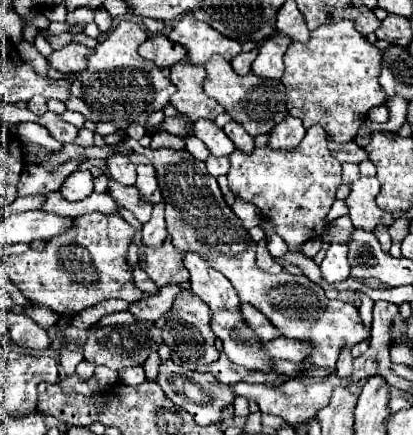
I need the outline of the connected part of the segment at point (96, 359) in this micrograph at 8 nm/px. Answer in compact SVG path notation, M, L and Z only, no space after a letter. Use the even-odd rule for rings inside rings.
M138 321L138 323L132 323L130 327L106 325L106 327L96 327L96 329L90 331L90 337L84 343L82 353L84 353L84 359L88 363L104 365L112 371L120 371L120 369L126 369L126 367L142 365L148 359L148 355L152 351L156 351L158 343L162 343L160 329L154 327L154 323L150 323L150 321Z

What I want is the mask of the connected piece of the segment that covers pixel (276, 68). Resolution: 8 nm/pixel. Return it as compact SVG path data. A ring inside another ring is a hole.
M274 33L270 39L266 39L258 49L256 61L252 63L252 73L256 73L258 77L280 79L284 73L282 55L290 43L292 41L280 33Z

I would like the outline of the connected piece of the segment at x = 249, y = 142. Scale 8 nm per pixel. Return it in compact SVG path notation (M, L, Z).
M230 121L230 123L226 123L222 129L224 129L224 133L228 135L228 139L236 145L236 149L240 149L242 153L248 155L248 153L254 149L254 139L242 129L240 123Z

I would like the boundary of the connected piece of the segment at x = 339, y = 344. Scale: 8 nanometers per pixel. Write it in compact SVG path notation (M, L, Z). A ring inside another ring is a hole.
M127 139L115 151L126 155L138 166L150 164L156 169L158 187L162 191L162 199L166 203L166 225L168 235L176 249L180 251L196 251L210 259L212 267L216 267L228 281L234 285L240 301L254 305L268 321L280 331L282 337L300 339L312 345L310 355L306 357L308 367L336 367L338 355L342 349L350 349L352 345L366 341L368 331L362 325L360 313L352 303L340 299L328 299L324 289L312 283L308 277L300 275L300 281L292 273L264 273L254 263L254 243L248 231L242 227L240 219L226 205L220 187L212 175L208 175L206 165L194 159L186 149L156 149L142 147L135 139Z

